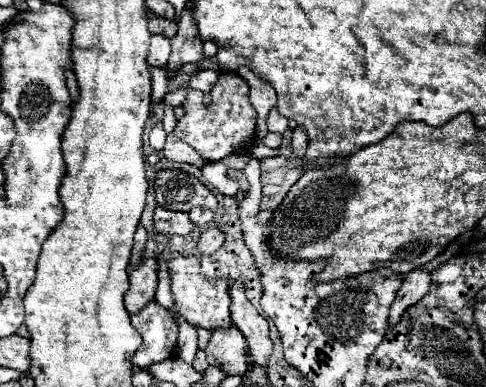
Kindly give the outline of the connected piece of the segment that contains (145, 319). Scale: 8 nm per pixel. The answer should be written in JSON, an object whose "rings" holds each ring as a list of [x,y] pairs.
{"rings":[[[156,301],[142,307],[130,317],[130,323],[138,329],[144,343],[132,357],[132,365],[138,369],[148,369],[154,363],[170,359],[176,351],[178,323],[176,319]]]}

